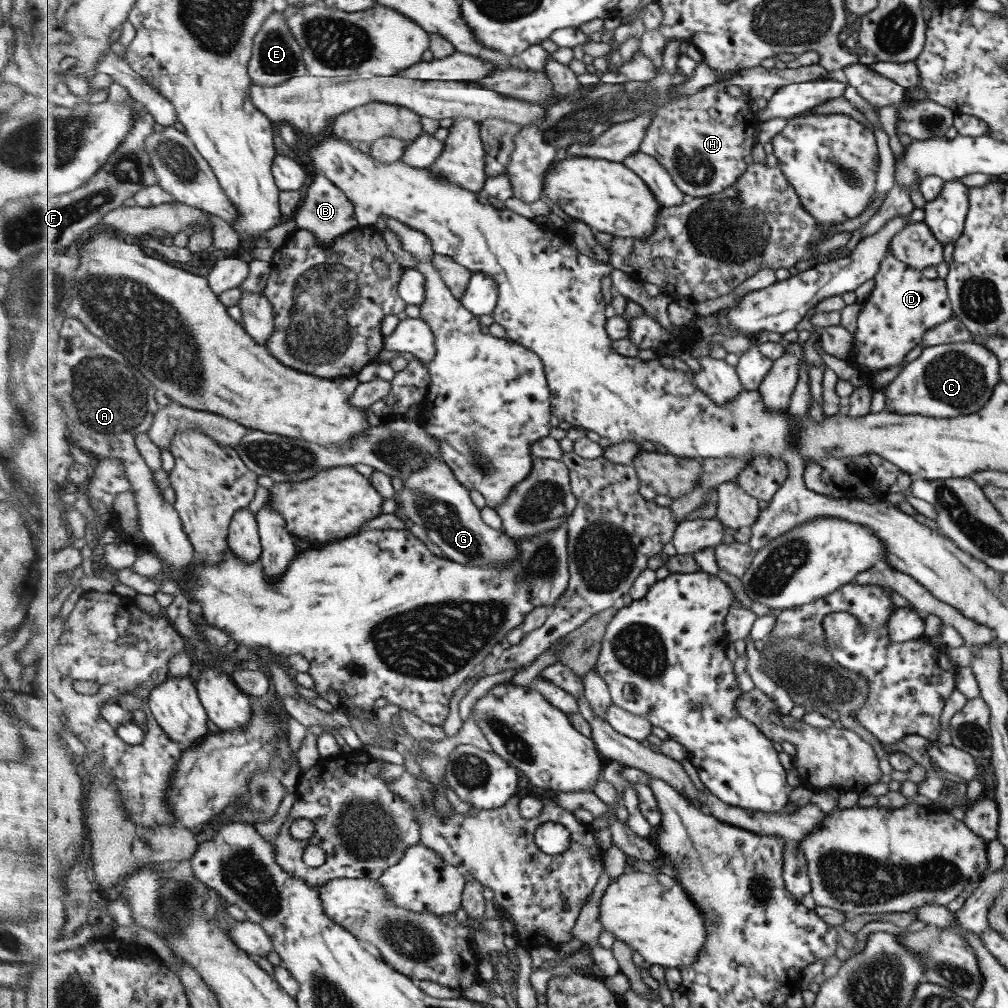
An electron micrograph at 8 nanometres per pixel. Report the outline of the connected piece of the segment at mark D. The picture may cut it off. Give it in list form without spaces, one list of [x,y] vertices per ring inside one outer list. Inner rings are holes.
[[[891,249],[885,251],[885,258],[881,259],[878,271],[873,276],[874,286],[870,293],[860,303],[860,309],[856,318],[855,333],[853,333],[850,362],[866,380],[869,380],[877,370],[885,370],[891,366],[897,366],[905,355],[921,343],[923,332],[927,328],[933,328],[941,322],[945,322],[952,316],[952,308],[947,298],[947,292],[943,279],[933,278],[929,280],[923,278],[920,271],[909,268],[904,262],[897,260]]]

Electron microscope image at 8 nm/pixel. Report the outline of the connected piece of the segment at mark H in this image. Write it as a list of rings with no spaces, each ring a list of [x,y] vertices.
[[[712,84],[696,94],[683,96],[680,100],[661,108],[652,118],[653,121],[646,129],[640,151],[657,158],[669,174],[672,174],[677,186],[688,198],[719,194],[737,184],[749,169],[749,165],[753,164],[753,146],[757,143],[757,134],[762,121],[757,113],[751,112],[750,100],[745,94],[738,98],[731,96],[727,92],[726,84]]]

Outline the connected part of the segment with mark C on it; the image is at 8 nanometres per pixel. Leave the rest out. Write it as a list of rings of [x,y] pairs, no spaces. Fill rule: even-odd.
[[[973,343],[945,344],[945,346],[931,346],[924,348],[929,354],[929,358],[925,360],[929,366],[929,374],[923,376],[923,354],[919,354],[919,358],[915,358],[913,362],[901,368],[901,371],[884,386],[885,391],[885,409],[893,414],[919,414],[933,418],[951,418],[959,414],[967,414],[975,412],[988,401],[991,395],[991,389],[999,381],[999,364],[995,356],[988,352],[983,346]]]

